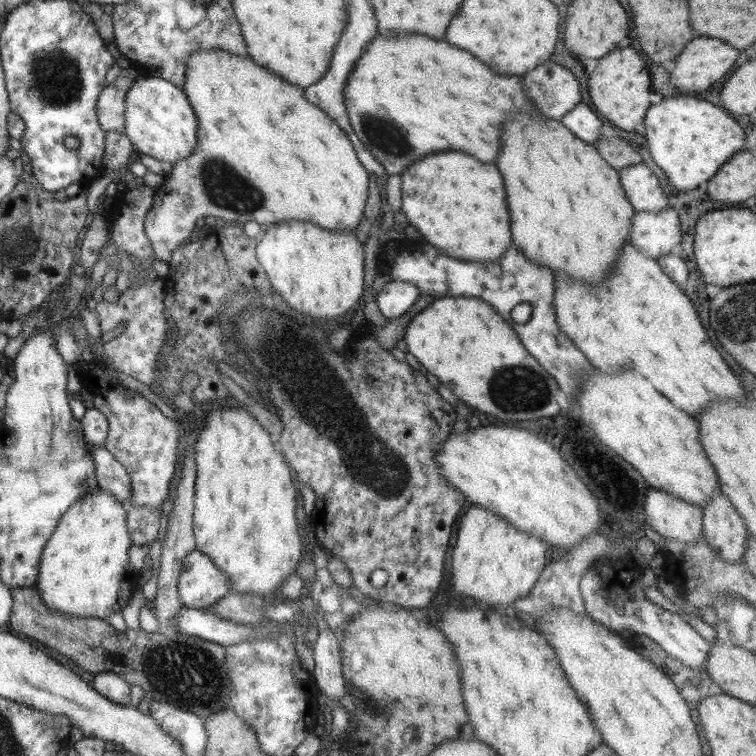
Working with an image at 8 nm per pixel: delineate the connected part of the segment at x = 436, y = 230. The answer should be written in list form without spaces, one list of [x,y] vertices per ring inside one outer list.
[[[439,152],[413,162],[398,175],[401,179],[401,212],[407,222],[415,226],[425,240],[441,254],[455,260],[489,262],[501,258],[505,248],[512,242],[509,234],[509,212],[505,204],[505,190],[501,174],[493,164],[483,164],[461,152]]]

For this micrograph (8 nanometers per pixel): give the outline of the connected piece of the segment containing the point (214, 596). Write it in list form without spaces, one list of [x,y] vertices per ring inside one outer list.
[[[193,550],[181,558],[177,593],[186,608],[207,609],[228,594],[226,578],[208,556]]]

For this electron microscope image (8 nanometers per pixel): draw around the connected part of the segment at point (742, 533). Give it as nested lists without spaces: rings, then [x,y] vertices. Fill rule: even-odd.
[[[713,492],[702,507],[702,536],[709,548],[727,564],[742,560],[745,540],[749,535],[743,519],[737,514],[727,497]]]

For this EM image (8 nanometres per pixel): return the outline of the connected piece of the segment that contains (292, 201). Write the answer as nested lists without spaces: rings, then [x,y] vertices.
[[[201,50],[193,52],[193,56],[187,58],[185,62],[185,82],[181,84],[185,97],[188,98],[189,105],[197,118],[197,144],[189,157],[179,160],[172,165],[171,172],[163,176],[159,188],[154,190],[153,204],[147,210],[144,220],[144,232],[150,242],[152,254],[156,261],[167,263],[174,248],[183,244],[184,240],[190,236],[197,218],[207,218],[211,223],[218,224],[240,224],[245,222],[257,222],[260,226],[271,226],[283,220],[303,220],[316,225],[318,228],[335,233],[355,233],[359,220],[363,218],[363,208],[365,208],[365,198],[369,190],[369,176],[363,166],[356,158],[353,146],[347,136],[339,129],[325,113],[309,104],[304,97],[303,89],[291,86],[289,82],[277,78],[272,71],[267,72],[265,68],[257,66],[251,62],[249,57],[229,54],[225,50]]]

